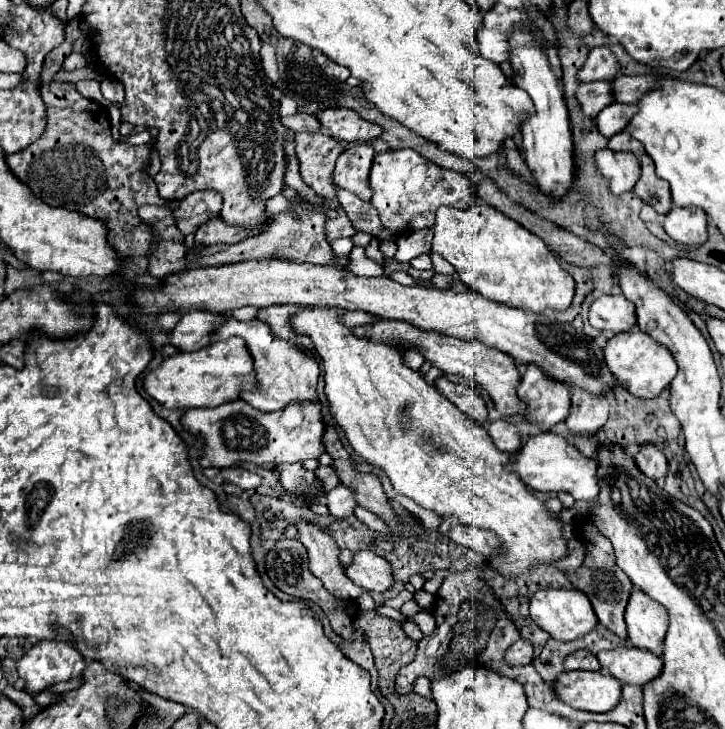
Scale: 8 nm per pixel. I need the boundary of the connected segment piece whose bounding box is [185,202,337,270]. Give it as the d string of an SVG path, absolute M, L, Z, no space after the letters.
M293 204L293 210L297 210L299 220L287 216L287 214L279 214L275 216L275 222L269 226L267 232L255 236L255 238L247 238L243 242L237 244L213 244L213 246L205 246L201 250L189 250L185 256L185 270L193 270L193 268L207 268L207 266L223 266L223 264L237 264L237 262L245 262L245 260L271 260L271 258L279 258L279 260L291 260L291 262L311 262L311 264L331 264L337 266L333 262L333 250L325 238L325 214L319 212L309 212L297 204Z

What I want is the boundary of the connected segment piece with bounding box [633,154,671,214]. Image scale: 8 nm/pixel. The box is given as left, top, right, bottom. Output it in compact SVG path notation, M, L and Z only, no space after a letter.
M641 154L641 178L635 184L633 192L645 202L651 204L659 214L667 214L671 210L671 192L665 180L655 174L655 166L649 154Z

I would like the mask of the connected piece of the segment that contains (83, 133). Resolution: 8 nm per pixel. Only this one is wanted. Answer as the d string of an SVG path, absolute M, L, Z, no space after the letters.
M53 80L53 82L41 86L41 94L43 94L43 100L45 100L45 104L47 104L47 128L45 128L43 136L41 136L37 142L33 142L31 146L27 146L25 150L21 150L21 152L17 152L17 154L7 156L7 158L5 158L7 168L9 168L23 184L27 184L29 190L31 190L37 198L41 198L41 200L47 202L49 206L61 206L61 208L67 208L67 210L83 212L83 214L87 214L87 216L91 216L91 218L105 220L105 222L107 222L107 228L109 228L109 242L115 246L115 250L117 250L119 254L123 254L123 256L127 256L127 258L141 258L141 256L147 256L147 254L151 252L151 246L153 246L153 244L151 244L151 228L149 228L147 224L141 222L141 218L137 216L137 208L143 206L143 204L159 204L159 206L165 204L165 200L159 198L159 194L157 194L157 186L155 186L153 178L151 178L145 170L141 170L141 164L149 160L149 146L127 146L127 144L115 142L113 136L111 136L111 124L109 124L109 112L107 112L107 108L101 106L99 102L95 102L95 100L83 98L83 96L75 90L75 84Z

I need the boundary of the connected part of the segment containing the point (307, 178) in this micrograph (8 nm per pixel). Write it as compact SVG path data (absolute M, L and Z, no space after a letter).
M327 130L295 132L293 136L303 180L316 194L323 196L323 207L335 209L340 206L331 180L335 160L343 152L343 146L329 136Z

